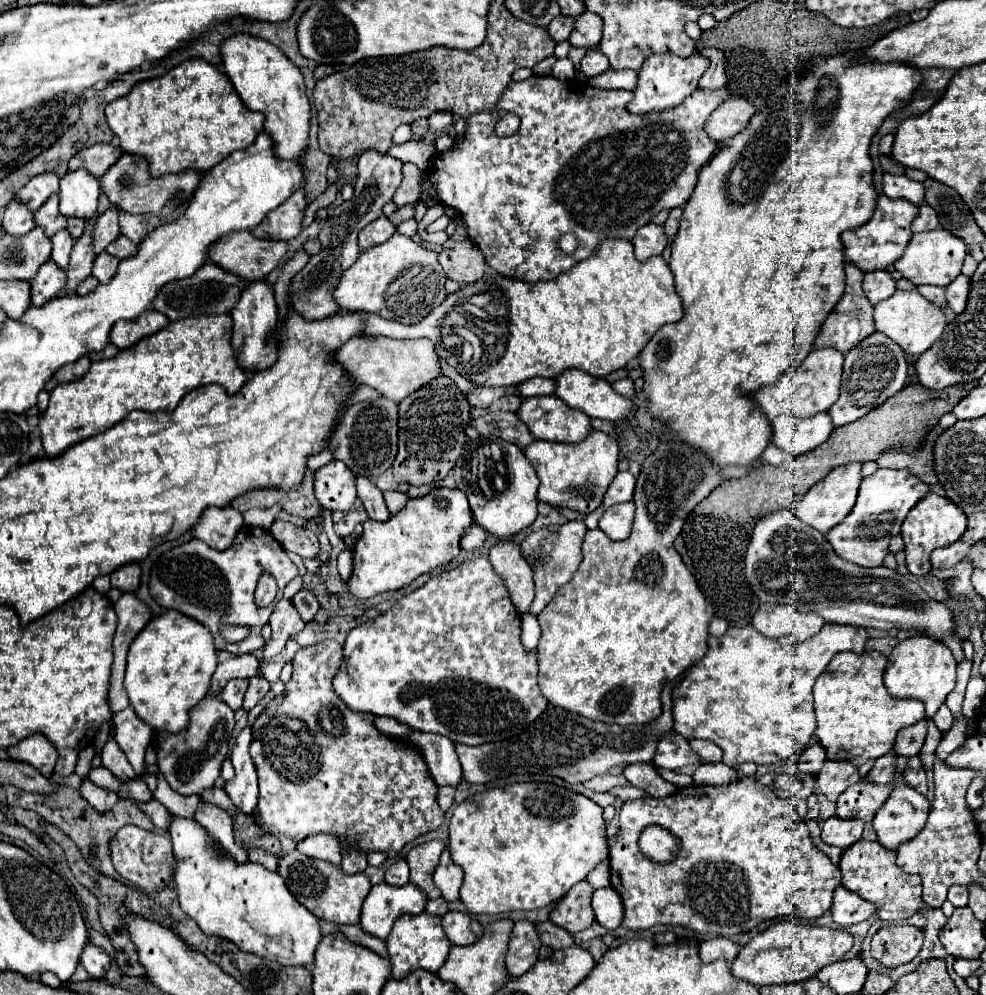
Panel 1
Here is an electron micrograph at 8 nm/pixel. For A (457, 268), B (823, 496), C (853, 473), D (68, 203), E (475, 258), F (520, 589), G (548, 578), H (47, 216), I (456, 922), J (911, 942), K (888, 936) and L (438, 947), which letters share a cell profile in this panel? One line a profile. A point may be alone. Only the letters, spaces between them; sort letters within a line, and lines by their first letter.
A E
B C
D
F
G
H
I
J K
L

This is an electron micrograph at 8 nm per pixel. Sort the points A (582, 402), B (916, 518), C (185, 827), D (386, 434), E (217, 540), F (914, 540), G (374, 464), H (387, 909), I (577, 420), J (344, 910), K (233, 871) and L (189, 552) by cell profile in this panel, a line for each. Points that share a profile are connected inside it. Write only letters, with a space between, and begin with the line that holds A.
A
B F
C K
D G
E
H
I
J
L

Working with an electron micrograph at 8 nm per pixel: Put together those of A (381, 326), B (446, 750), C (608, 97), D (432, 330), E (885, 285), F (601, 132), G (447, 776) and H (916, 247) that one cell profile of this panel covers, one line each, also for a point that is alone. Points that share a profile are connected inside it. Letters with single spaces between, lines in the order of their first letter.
A D
B G
C F
E
H

